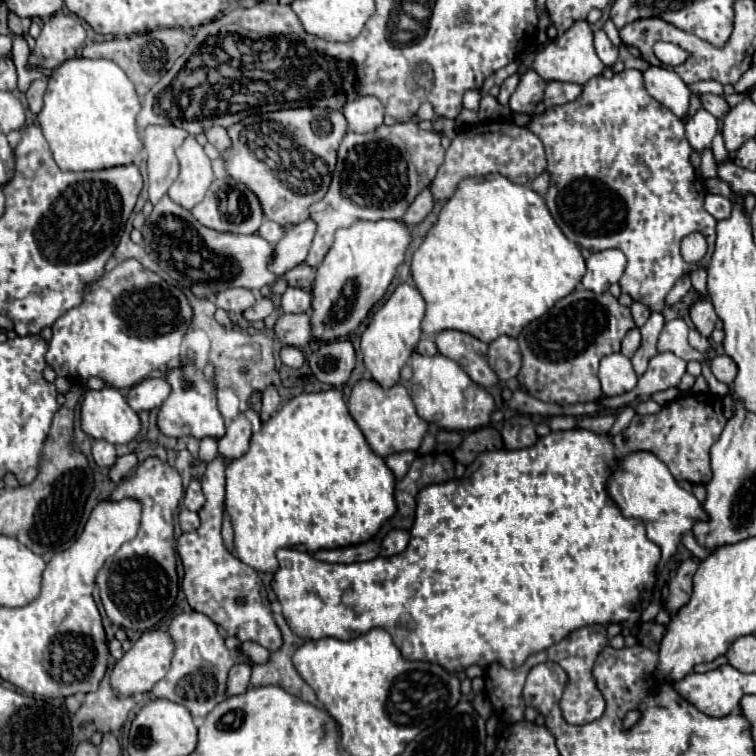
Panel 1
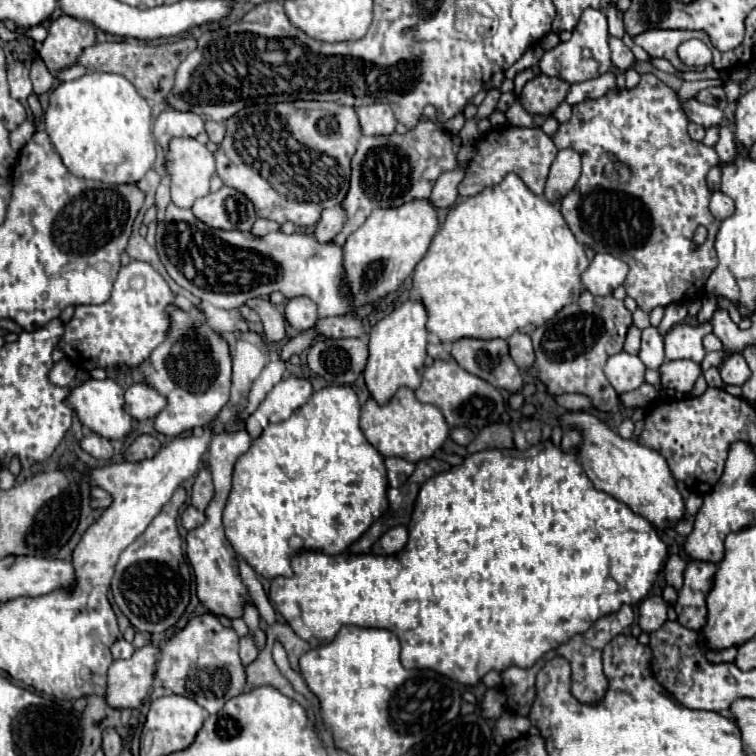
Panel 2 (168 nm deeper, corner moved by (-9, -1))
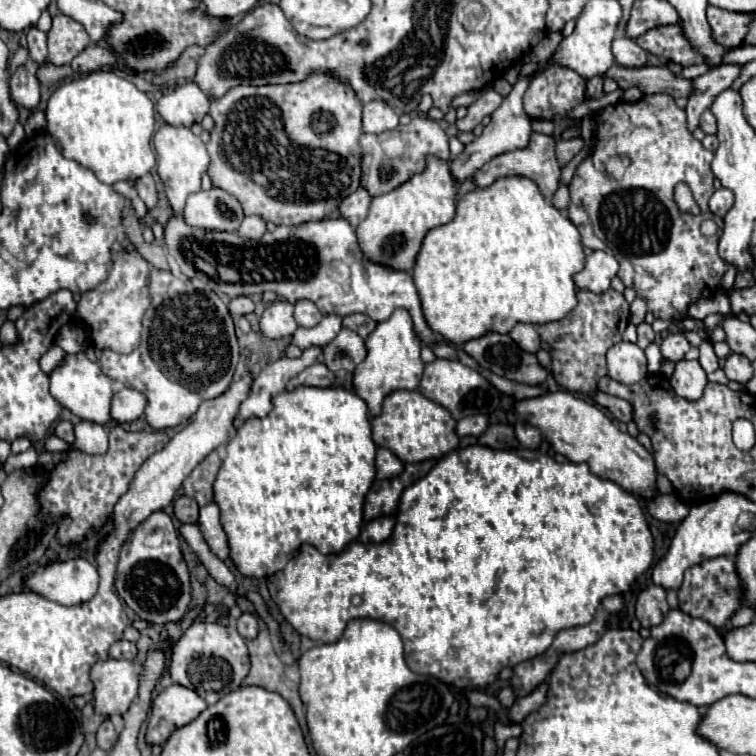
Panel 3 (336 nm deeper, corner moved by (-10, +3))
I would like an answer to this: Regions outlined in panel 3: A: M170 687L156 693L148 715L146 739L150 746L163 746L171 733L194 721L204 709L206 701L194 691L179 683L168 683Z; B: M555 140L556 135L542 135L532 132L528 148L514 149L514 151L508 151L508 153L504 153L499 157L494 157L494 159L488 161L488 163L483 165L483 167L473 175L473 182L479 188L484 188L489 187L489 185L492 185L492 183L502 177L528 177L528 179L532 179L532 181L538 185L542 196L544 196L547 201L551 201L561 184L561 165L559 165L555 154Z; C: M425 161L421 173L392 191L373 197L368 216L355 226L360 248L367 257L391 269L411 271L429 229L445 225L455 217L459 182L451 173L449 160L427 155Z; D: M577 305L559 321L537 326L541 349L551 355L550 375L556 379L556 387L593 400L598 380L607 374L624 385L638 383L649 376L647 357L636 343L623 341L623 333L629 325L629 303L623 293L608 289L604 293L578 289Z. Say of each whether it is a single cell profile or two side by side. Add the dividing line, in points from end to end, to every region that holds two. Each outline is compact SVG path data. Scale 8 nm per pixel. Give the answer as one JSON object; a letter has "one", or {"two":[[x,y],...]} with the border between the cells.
{"A":"one","B":"one","C":"one","D":{"two":[[622,341],[616,342],[605,353],[607,373]]}}

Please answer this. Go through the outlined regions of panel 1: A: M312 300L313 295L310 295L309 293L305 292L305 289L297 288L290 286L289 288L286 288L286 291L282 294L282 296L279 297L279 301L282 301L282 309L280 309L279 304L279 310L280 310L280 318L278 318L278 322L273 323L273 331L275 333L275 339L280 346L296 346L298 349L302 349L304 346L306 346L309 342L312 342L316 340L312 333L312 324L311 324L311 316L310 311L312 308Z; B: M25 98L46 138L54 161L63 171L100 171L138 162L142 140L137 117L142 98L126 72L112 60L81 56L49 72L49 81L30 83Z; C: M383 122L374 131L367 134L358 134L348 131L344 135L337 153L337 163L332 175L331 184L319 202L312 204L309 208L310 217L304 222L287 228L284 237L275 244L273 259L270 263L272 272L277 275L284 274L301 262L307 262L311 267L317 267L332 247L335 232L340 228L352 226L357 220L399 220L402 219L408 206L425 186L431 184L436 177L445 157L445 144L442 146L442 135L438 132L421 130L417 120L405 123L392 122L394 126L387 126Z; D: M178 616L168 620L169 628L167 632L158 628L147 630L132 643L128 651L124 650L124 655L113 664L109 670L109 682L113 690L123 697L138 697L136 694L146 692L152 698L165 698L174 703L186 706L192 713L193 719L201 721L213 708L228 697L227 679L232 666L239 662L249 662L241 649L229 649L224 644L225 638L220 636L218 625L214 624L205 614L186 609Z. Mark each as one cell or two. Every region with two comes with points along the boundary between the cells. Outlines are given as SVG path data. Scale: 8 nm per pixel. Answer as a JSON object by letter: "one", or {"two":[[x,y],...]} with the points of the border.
{"A":{"two":[[280,312],[295,313],[309,312]]},"B":{"two":[[47,81],[41,108],[34,116]]},"C":{"two":[[308,217],[315,223],[316,229],[305,261]]},"D":{"two":[[166,633],[173,644],[170,665],[166,673],[151,688],[150,694]]}}

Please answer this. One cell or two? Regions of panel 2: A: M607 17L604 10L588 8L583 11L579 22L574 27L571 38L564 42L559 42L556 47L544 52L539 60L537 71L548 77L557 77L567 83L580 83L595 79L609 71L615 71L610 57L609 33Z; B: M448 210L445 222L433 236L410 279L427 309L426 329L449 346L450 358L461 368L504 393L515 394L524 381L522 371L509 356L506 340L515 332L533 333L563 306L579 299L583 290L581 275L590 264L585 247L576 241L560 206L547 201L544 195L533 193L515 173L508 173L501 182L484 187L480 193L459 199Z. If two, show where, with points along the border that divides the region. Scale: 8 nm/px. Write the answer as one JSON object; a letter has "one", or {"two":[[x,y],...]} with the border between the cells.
{"A":"one","B":{"two":[[505,340],[502,338],[484,339],[464,336],[451,342],[449,345]]}}

